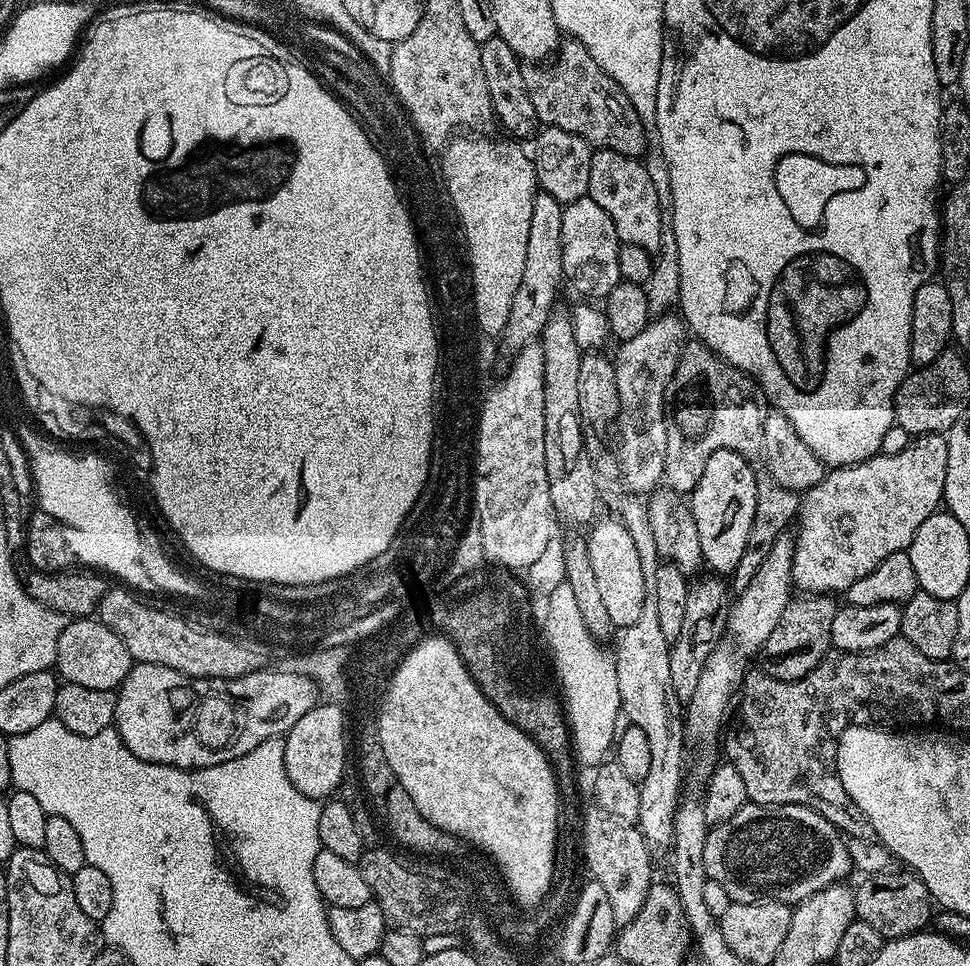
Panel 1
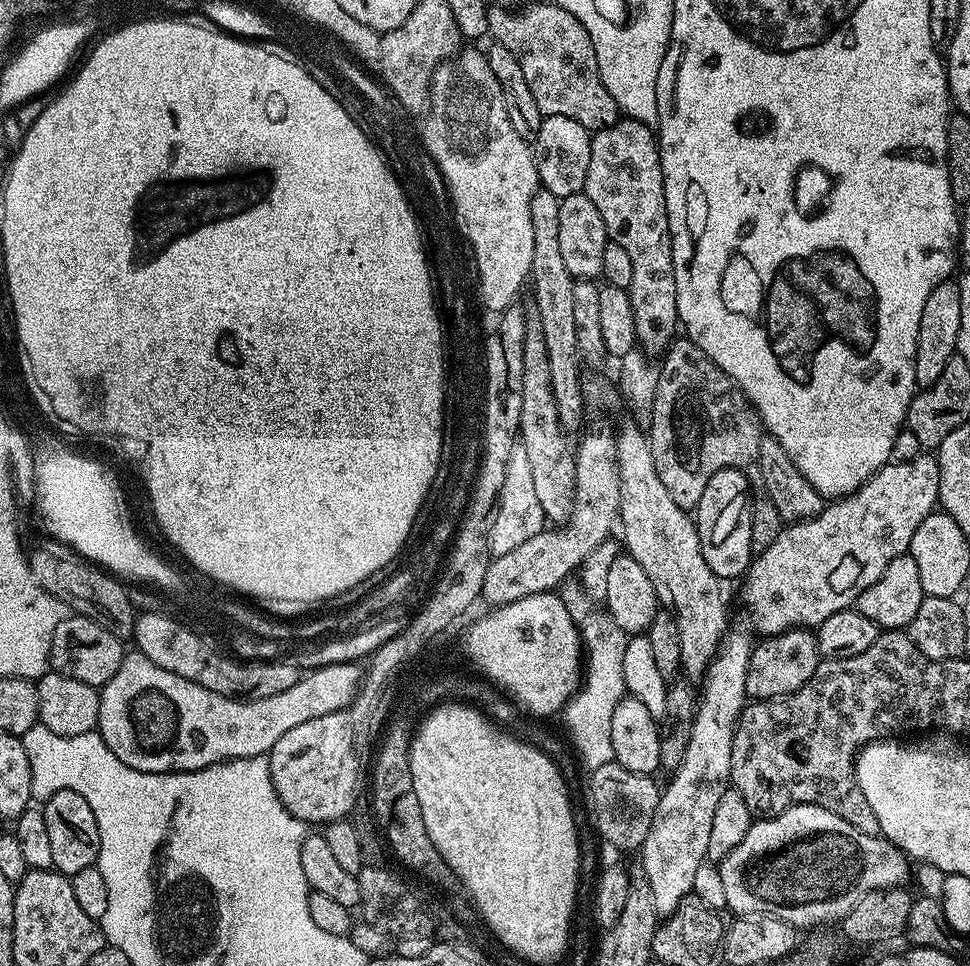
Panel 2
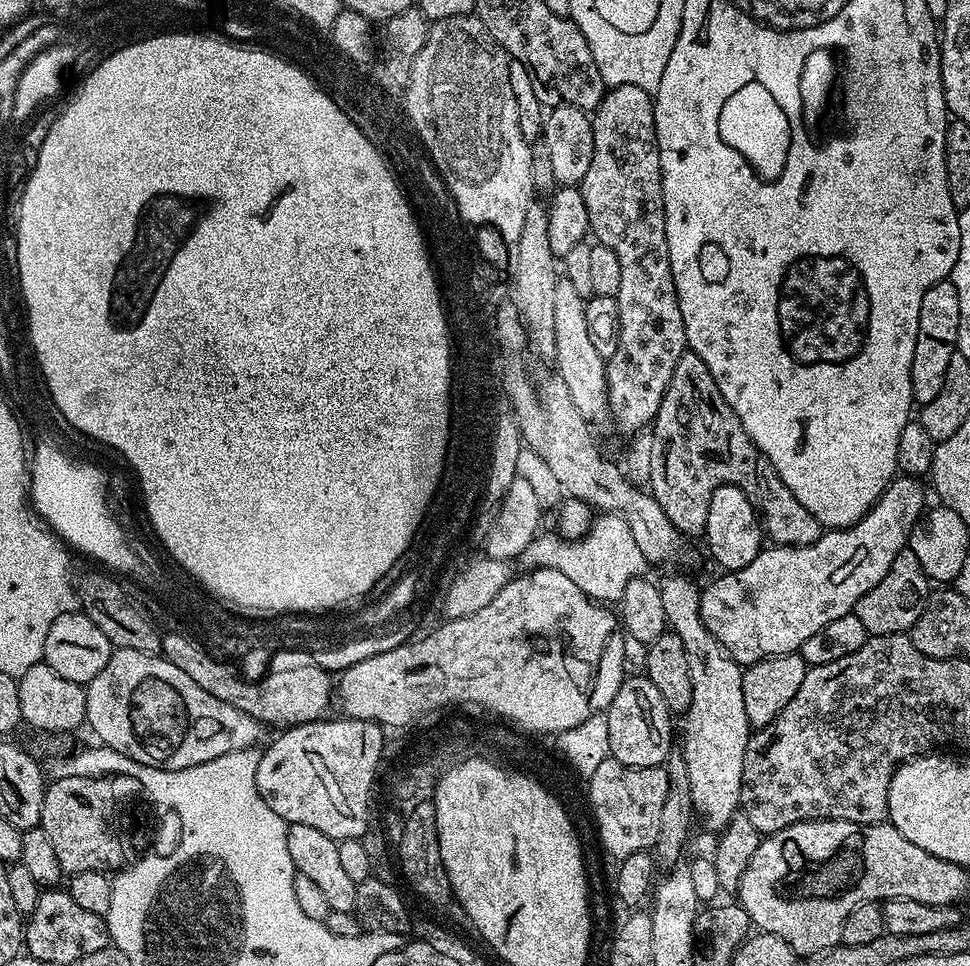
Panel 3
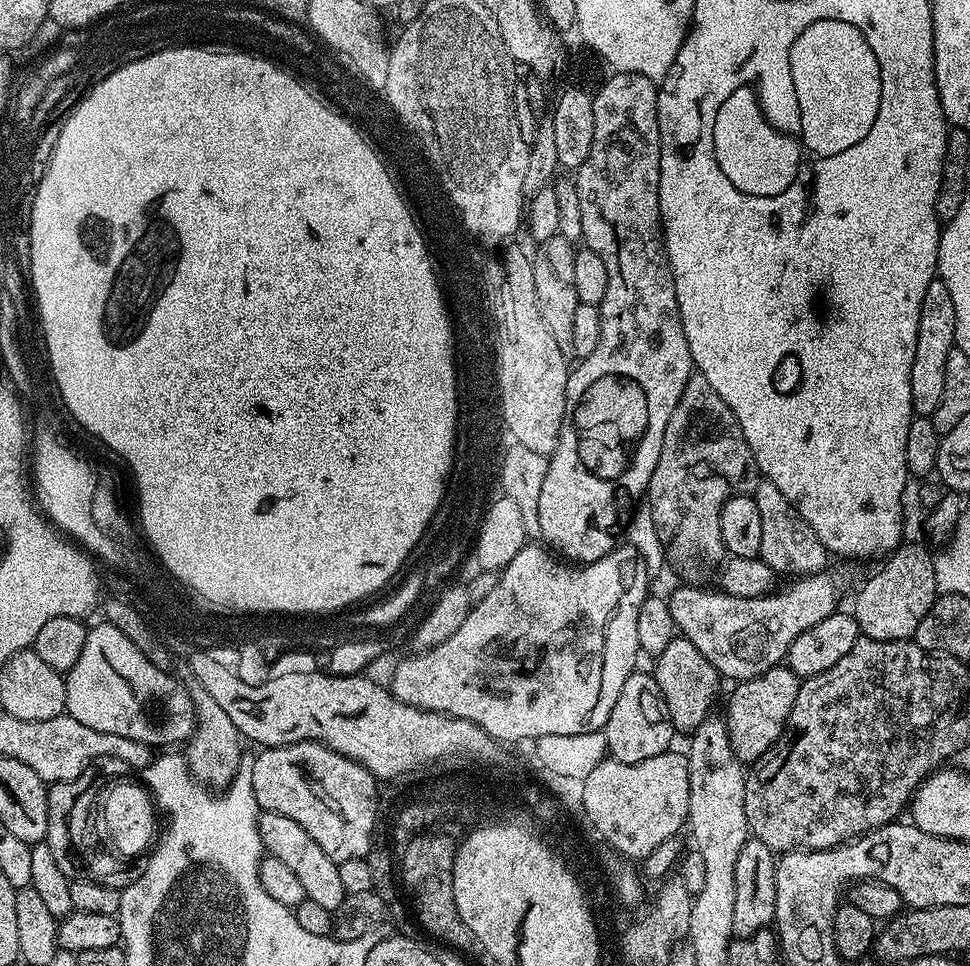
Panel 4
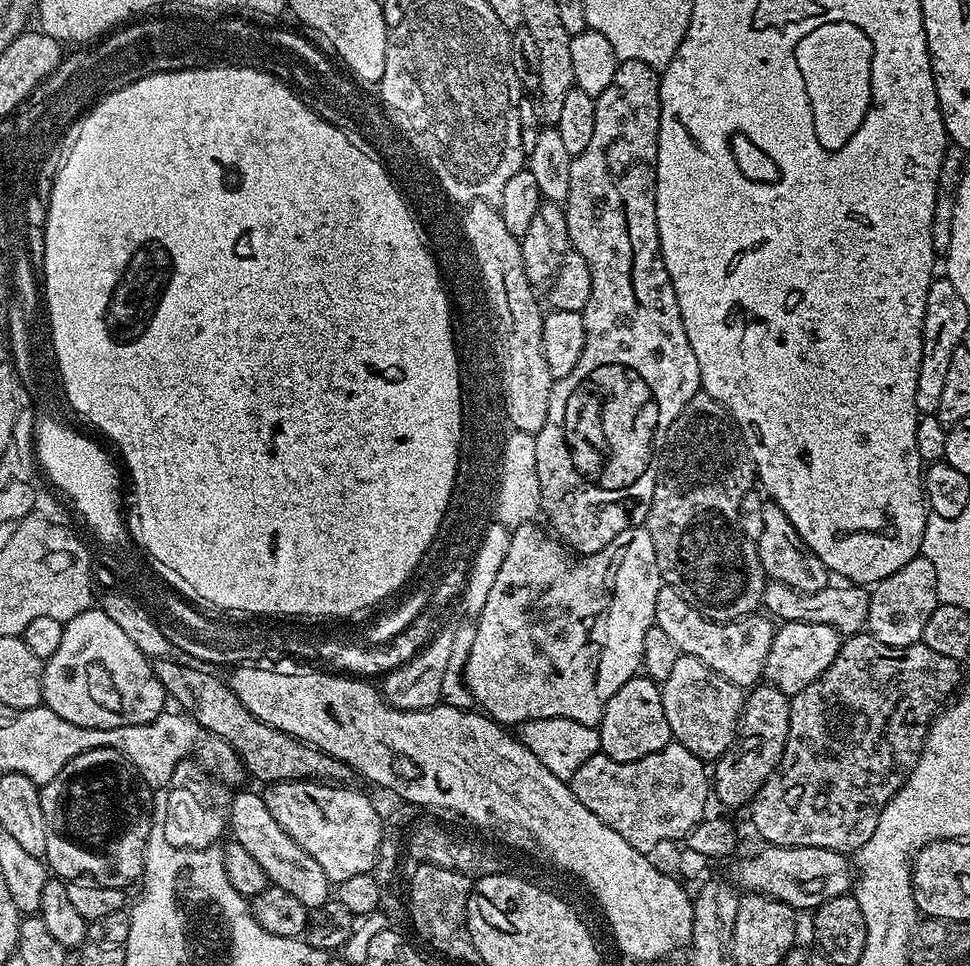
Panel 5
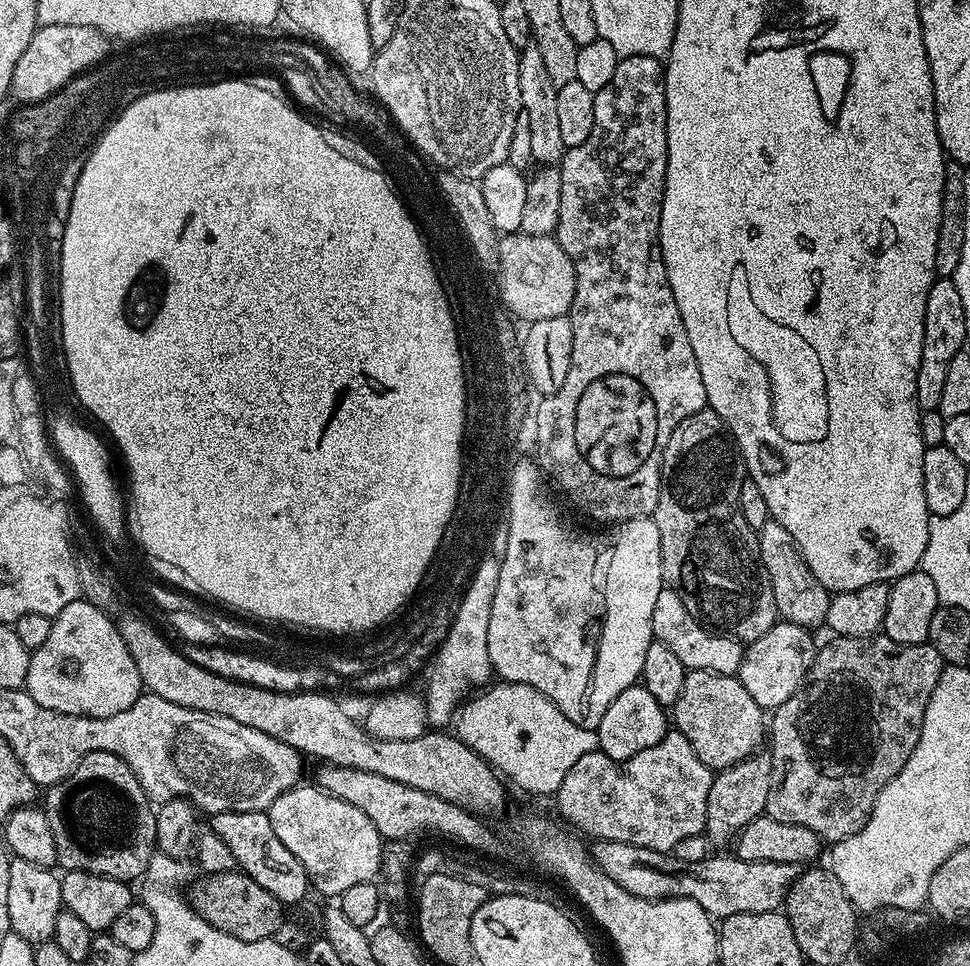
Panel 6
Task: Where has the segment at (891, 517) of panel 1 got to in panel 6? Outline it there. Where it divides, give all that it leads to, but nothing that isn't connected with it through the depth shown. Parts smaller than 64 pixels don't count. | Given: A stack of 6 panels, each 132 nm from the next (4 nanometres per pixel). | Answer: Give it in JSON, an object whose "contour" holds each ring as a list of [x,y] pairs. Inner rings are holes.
{"contour":[[[670,587],[661,588],[654,602],[652,634],[655,640],[662,642],[662,646],[667,646],[681,660],[686,670],[736,676],[742,666],[745,645],[735,636],[713,630],[701,623],[697,616],[686,610],[686,602],[682,602],[682,598],[678,598],[678,594]]]}

